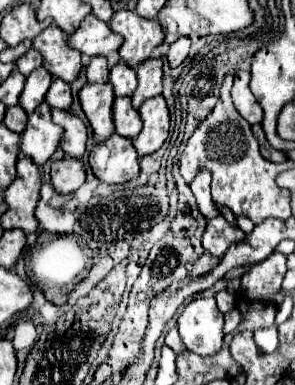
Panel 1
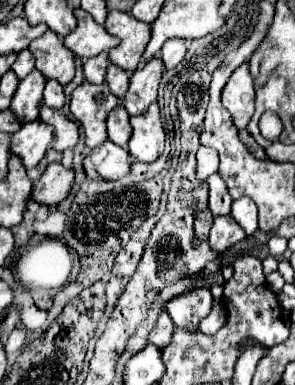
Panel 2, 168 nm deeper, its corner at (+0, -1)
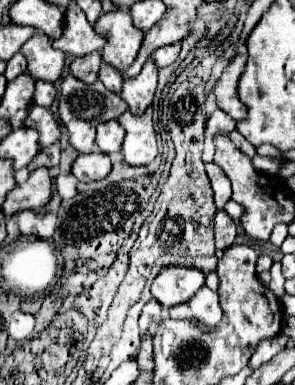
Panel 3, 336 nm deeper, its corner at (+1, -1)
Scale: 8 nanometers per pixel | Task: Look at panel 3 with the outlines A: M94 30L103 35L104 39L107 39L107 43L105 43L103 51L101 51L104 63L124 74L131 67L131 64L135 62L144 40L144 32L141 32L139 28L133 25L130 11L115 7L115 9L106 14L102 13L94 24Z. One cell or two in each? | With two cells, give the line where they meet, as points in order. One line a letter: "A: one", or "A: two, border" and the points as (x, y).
A: one

